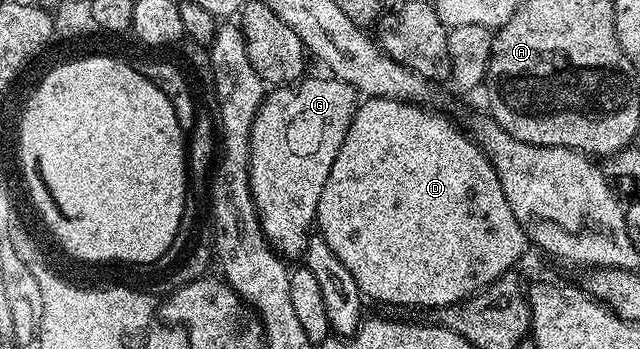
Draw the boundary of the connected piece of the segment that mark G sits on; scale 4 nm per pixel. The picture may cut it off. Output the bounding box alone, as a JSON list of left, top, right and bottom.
[248,78,358,258]

